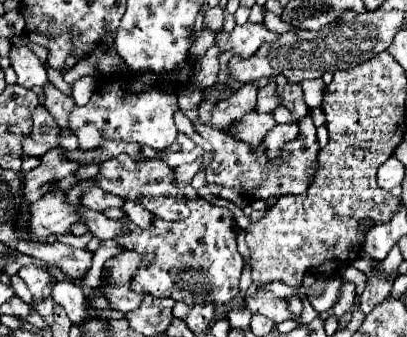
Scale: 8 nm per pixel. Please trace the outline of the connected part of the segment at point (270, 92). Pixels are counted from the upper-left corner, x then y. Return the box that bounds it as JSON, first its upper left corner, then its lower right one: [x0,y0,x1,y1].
[254,79,280,113]

